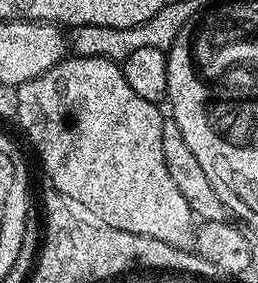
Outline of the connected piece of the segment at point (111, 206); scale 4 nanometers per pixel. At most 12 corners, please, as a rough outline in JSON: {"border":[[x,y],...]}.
{"border":[[68,56],[17,87],[54,189],[185,250],[197,219],[165,114],[122,65]]}

